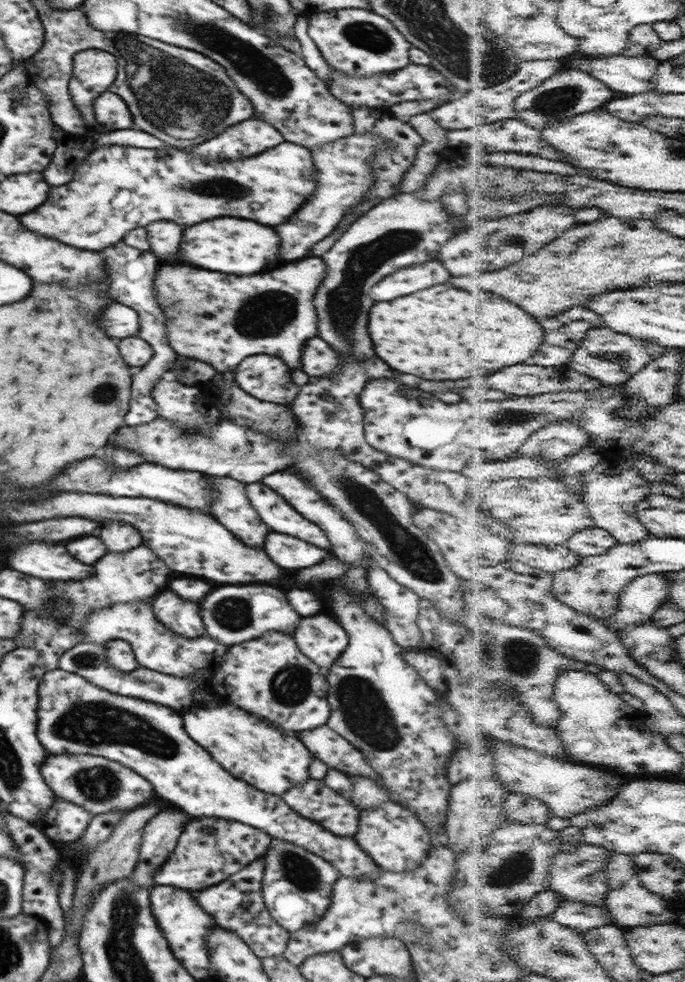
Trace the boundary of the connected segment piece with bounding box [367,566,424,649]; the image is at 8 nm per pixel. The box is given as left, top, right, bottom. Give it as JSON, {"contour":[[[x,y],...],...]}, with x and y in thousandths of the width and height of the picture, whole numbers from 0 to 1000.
{"contour":[[[552,576],[536,580],[536,590],[543,605],[565,621],[562,638],[571,644],[575,654],[593,661],[615,661],[619,653],[606,636],[615,609]]]}

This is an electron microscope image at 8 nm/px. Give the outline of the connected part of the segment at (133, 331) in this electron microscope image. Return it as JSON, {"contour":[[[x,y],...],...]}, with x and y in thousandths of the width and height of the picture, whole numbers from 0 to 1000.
{"contour":[[[164,307],[146,320],[149,336],[161,344],[180,345],[188,342],[201,342],[204,337],[204,323],[196,315]]]}

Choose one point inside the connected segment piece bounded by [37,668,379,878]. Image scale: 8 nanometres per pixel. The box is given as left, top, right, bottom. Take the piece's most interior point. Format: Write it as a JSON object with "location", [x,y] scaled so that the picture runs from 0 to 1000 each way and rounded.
{"location":[107,728]}

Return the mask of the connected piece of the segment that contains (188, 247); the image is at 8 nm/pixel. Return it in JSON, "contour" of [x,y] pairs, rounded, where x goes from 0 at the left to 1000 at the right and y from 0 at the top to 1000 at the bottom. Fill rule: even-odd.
{"contour":[[[336,220],[318,224],[301,224],[295,228],[274,230],[263,248],[263,263],[298,275],[315,275],[330,279],[377,279],[388,273],[403,273],[412,265],[406,263],[409,242],[397,232],[374,228],[368,224],[342,224]]]}

